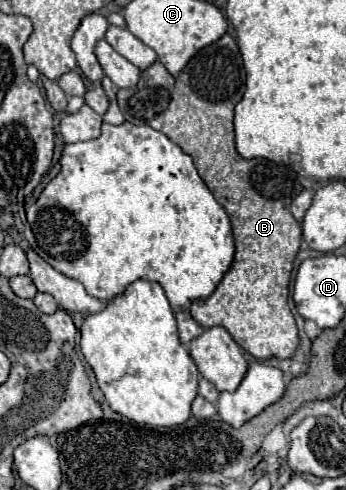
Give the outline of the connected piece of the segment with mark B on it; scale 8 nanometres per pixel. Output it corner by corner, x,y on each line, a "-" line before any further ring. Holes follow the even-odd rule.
223,35
213,45
199,51
199,55
185,67
179,77
169,75
169,83
161,83
161,63
155,61
149,69
141,73
137,87
119,89
117,101
125,121
133,125
151,125
153,129
165,133
173,143
177,143
183,153
193,157
201,179
211,189
217,203
227,211
235,235
235,261
223,281
217,285
211,297
195,301
191,305
191,317
203,327
225,327
231,337
253,357
265,361
271,357
291,359
299,347
299,333
289,309
289,279
293,269
293,259
297,257
301,245
301,223
293,219
289,203
295,195
295,171
287,165
277,165
267,159
247,161
235,151
233,141
233,111
245,93
245,67
239,47
231,35
-
213,59
211,67
207,61

